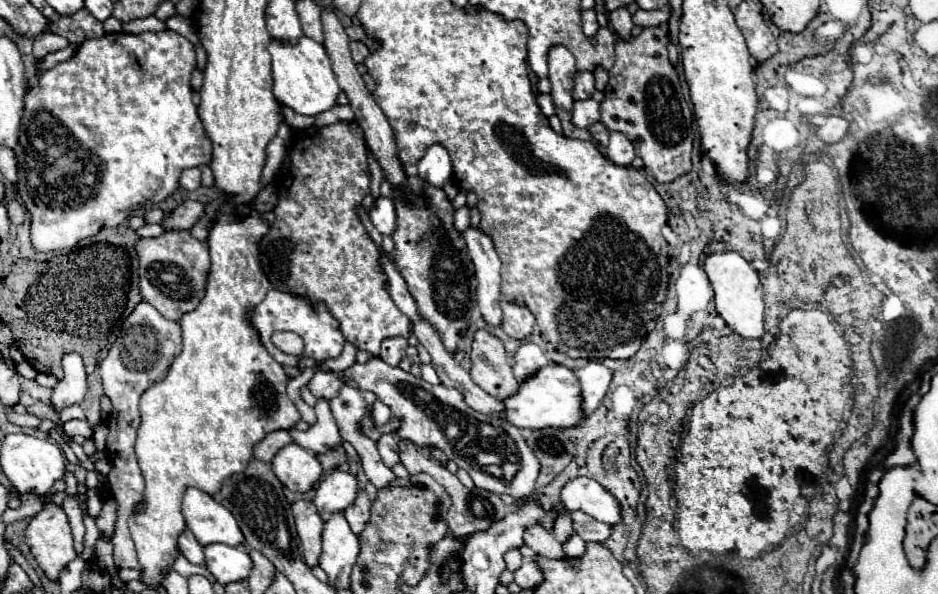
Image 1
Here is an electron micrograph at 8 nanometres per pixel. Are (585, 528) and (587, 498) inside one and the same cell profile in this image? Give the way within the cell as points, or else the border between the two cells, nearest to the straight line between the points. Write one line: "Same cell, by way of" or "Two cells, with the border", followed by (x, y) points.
Two cells, with the border (568, 513), (576, 510), (583, 511), (583, 513), (588, 513), (591, 517), (597, 519), (597, 521), (602, 521), (603, 523), (608, 523), (612, 526)

